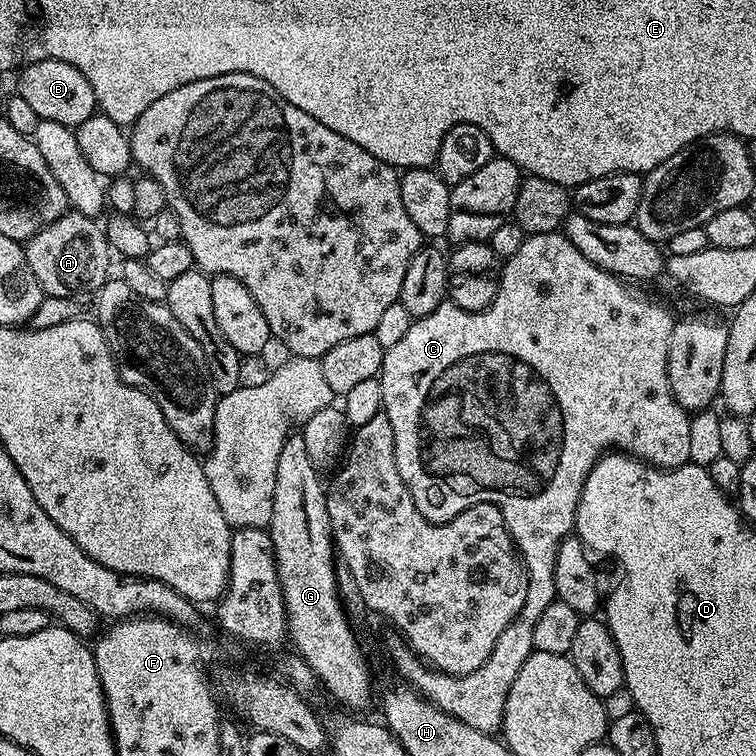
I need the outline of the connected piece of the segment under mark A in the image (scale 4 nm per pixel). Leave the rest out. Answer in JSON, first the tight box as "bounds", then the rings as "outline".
{"bounds":[24,210,110,297],"outline":[[[69,210],[62,218],[58,218],[41,232],[35,232],[24,244],[26,262],[30,262],[30,270],[34,270],[34,278],[38,278],[42,290],[49,297],[75,297],[80,294],[76,292],[96,294],[110,279],[108,238],[104,234],[103,227],[96,223],[93,217]]]}

